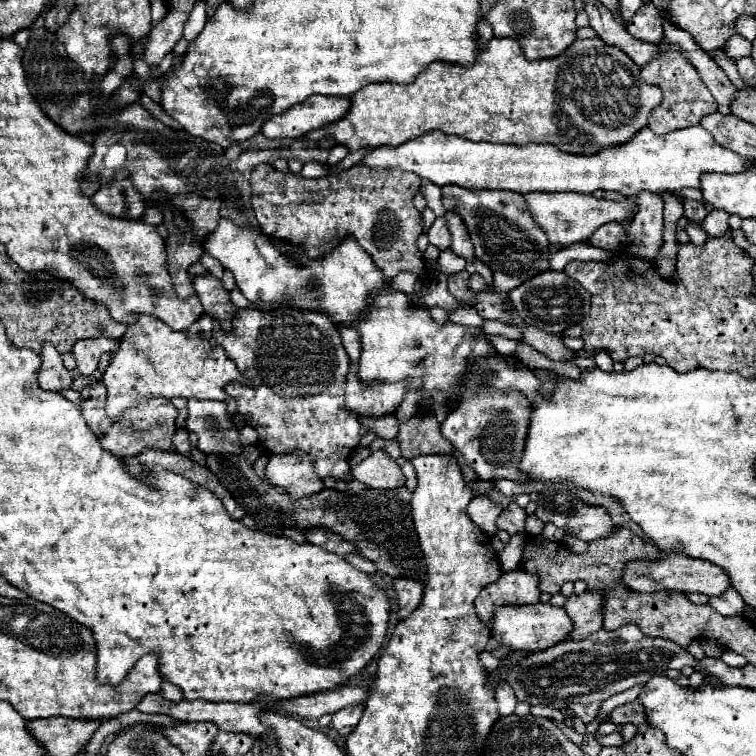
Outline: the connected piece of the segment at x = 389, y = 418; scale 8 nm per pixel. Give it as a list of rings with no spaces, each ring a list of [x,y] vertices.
[[[385,415],[385,417],[374,418],[371,421],[371,431],[379,439],[395,439],[397,429],[399,429],[399,421],[393,415]]]

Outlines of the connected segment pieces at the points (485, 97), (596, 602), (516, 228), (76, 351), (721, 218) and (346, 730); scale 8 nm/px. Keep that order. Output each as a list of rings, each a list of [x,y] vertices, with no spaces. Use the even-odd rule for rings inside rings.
[[[475,33],[475,45],[477,45],[477,57],[475,57],[475,63],[471,67],[463,67],[463,65],[453,65],[453,63],[433,63],[433,65],[427,65],[425,71],[421,71],[417,75],[417,79],[409,85],[397,85],[397,83],[369,83],[367,87],[359,89],[349,101],[349,111],[345,113],[345,117],[341,121],[333,121],[333,125],[325,125],[321,129],[315,129],[313,135],[315,135],[315,141],[319,139],[325,139],[325,137],[333,137],[339,145],[345,145],[349,151],[357,151],[361,147],[379,147],[379,145],[401,145],[409,139],[415,139],[419,137],[421,133],[425,131],[431,131],[431,129],[439,129],[443,133],[449,133],[449,135],[461,135],[469,141],[491,141],[491,143],[513,143],[513,145],[525,145],[525,143],[531,143],[531,141],[541,141],[541,143],[553,143],[557,145],[561,151],[567,151],[567,153],[595,153],[599,151],[603,145],[617,145],[617,143],[625,143],[629,141],[641,127],[647,125],[647,115],[651,113],[653,107],[657,107],[661,103],[661,89],[659,87],[653,87],[653,85],[647,85],[645,81],[641,81],[641,75],[639,75],[639,67],[617,47],[609,47],[607,43],[603,43],[599,37],[595,39],[577,39],[567,51],[563,51],[559,57],[553,57],[553,59],[541,59],[541,61],[527,61],[523,57],[523,51],[521,51],[521,45],[517,47],[517,41],[513,39],[491,39],[485,47],[483,47],[483,41],[481,37]]]
[[[585,591],[583,595],[571,595],[565,601],[565,609],[569,619],[573,621],[573,633],[567,639],[585,639],[591,633],[601,629],[603,611],[601,611],[601,595],[595,591]]]
[[[445,185],[443,207],[463,217],[469,237],[475,245],[475,257],[489,265],[495,275],[495,291],[511,291],[533,275],[549,269],[549,241],[545,233],[533,223],[531,213],[521,195],[495,189],[461,189],[459,185]]]
[[[101,333],[99,337],[87,338],[77,341],[73,346],[73,357],[77,369],[83,375],[93,373],[97,368],[101,356],[117,349],[117,341]]]
[[[711,209],[707,213],[707,219],[703,221],[703,229],[707,231],[707,235],[719,235],[719,233],[725,233],[727,229],[727,219],[729,219],[729,213],[723,213],[719,209]]]
[[[349,705],[349,709],[339,709],[333,715],[335,731],[345,739],[355,729],[355,725],[361,719],[361,715],[363,715],[363,705]]]

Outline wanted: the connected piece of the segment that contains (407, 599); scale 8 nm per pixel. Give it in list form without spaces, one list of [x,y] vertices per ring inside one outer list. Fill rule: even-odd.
[[[395,579],[393,581],[393,589],[397,593],[397,605],[399,605],[399,619],[405,619],[413,609],[417,609],[417,605],[421,603],[421,595],[423,595],[423,583],[413,581],[413,579]]]

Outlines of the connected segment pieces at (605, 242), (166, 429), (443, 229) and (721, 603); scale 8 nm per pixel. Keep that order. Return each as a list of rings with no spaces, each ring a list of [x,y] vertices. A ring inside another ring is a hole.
[[[609,221],[609,225],[601,225],[601,229],[597,229],[597,231],[591,235],[589,243],[595,245],[595,247],[613,251],[613,249],[621,249],[623,245],[627,245],[627,235],[625,235],[621,223]]]
[[[89,385],[81,391],[81,413],[91,427],[91,431],[97,435],[101,445],[111,451],[117,457],[135,457],[145,449],[161,449],[161,451],[175,451],[173,447],[173,435],[177,431],[177,409],[169,399],[151,397],[149,401],[141,401],[141,405],[135,405],[135,409],[127,409],[125,417],[117,417],[117,421],[109,419],[103,409],[103,399],[89,395]]]
[[[437,217],[433,221],[433,225],[429,227],[427,231],[427,239],[431,245],[435,245],[437,249],[447,249],[449,243],[451,243],[451,237],[449,237],[449,229],[445,225],[445,217]]]
[[[729,587],[721,597],[711,597],[709,599],[709,605],[717,611],[717,613],[721,613],[721,615],[741,615],[743,613],[743,607],[745,607],[745,603],[743,603],[743,597],[733,589],[733,587]]]

